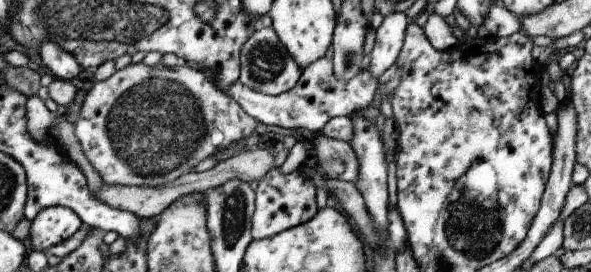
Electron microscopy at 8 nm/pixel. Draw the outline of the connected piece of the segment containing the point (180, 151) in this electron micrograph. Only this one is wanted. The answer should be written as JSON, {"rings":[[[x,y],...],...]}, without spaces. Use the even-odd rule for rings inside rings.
{"rings":[[[143,62],[137,64],[129,64],[121,70],[117,70],[111,77],[103,81],[96,81],[93,87],[80,104],[78,120],[74,123],[75,135],[79,139],[81,149],[85,153],[85,157],[89,159],[89,163],[93,165],[95,171],[101,175],[104,183],[109,185],[131,185],[139,187],[159,187],[161,185],[169,185],[175,179],[179,179],[181,175],[185,175],[190,171],[193,172],[193,167],[209,158],[209,155],[215,155],[219,149],[229,147],[231,143],[249,137],[257,129],[257,119],[249,117],[245,110],[237,103],[237,100],[223,93],[221,89],[215,87],[215,82],[210,80],[204,72],[197,67],[191,67],[187,63],[183,66],[165,66],[161,62],[154,66],[145,65]]]}

